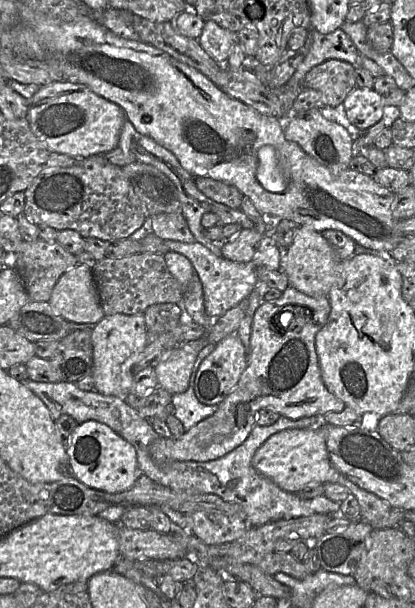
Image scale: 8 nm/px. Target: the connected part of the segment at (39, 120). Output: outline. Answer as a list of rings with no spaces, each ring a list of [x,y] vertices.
[[[55,81],[41,86],[29,100],[27,120],[34,136],[49,150],[75,158],[87,158],[118,147],[126,116],[119,105],[84,85]]]

